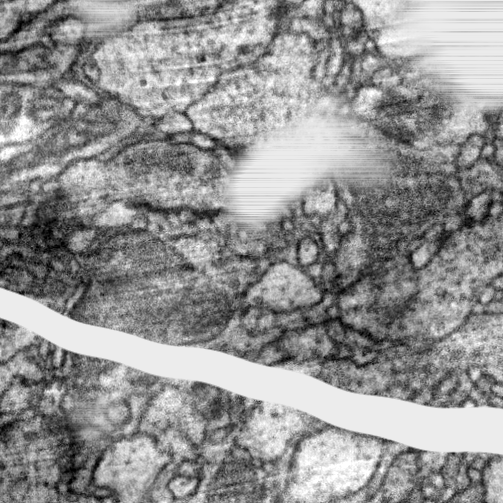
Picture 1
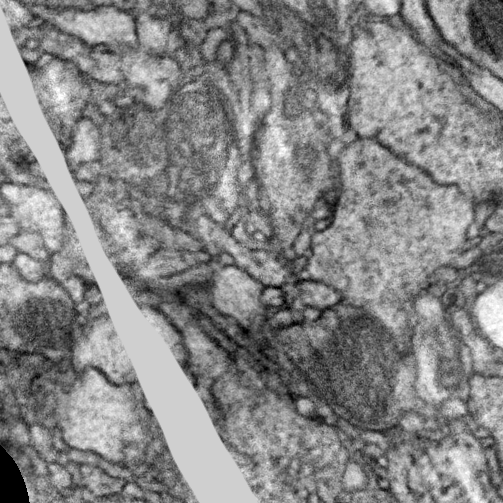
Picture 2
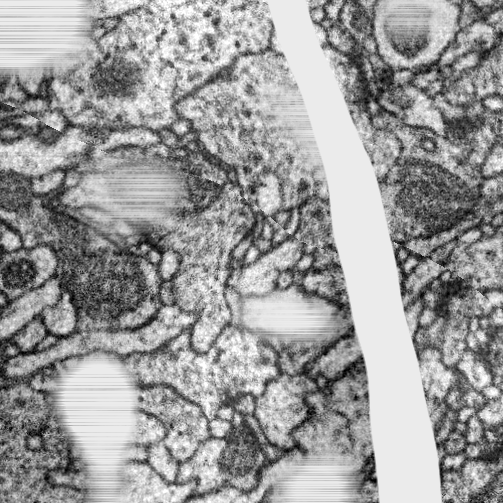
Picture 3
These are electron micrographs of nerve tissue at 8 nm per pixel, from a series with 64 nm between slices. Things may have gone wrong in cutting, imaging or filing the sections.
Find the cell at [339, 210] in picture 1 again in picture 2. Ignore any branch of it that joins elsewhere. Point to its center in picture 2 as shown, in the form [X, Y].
[282, 318]

